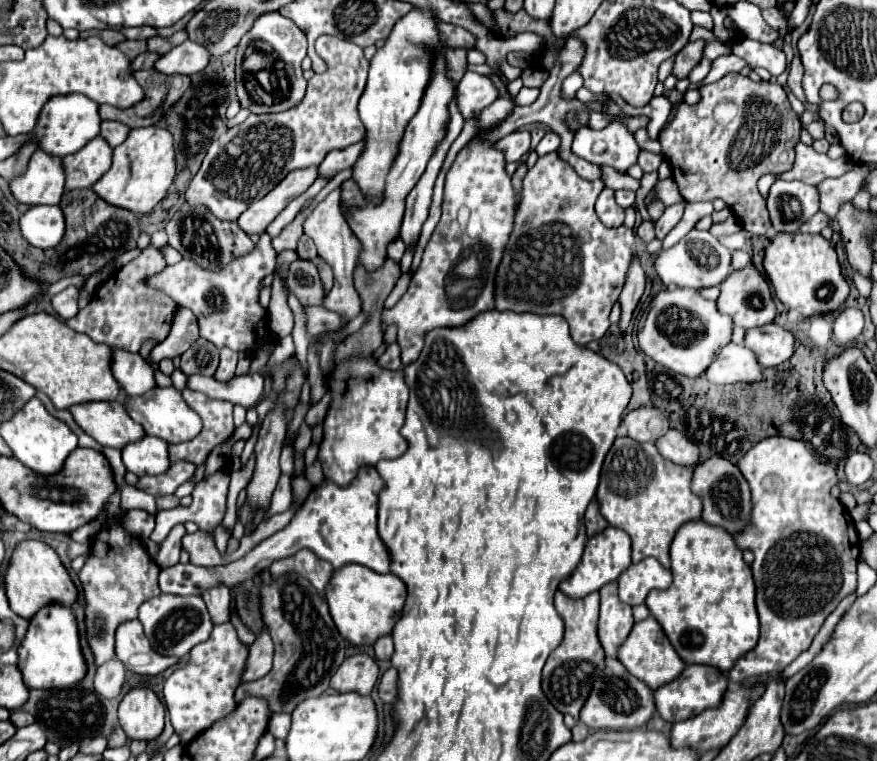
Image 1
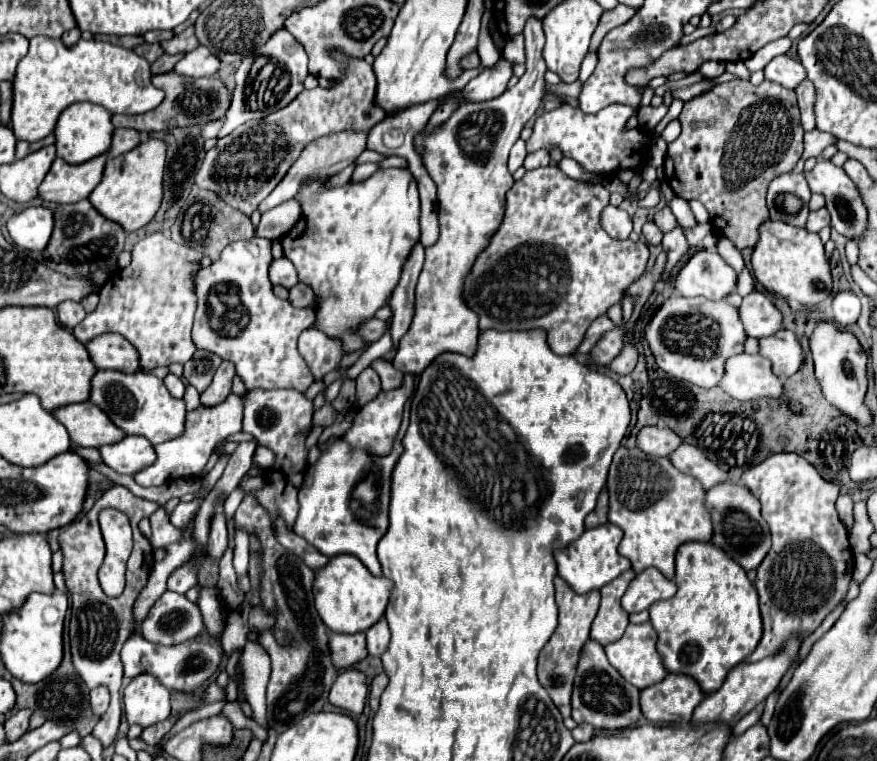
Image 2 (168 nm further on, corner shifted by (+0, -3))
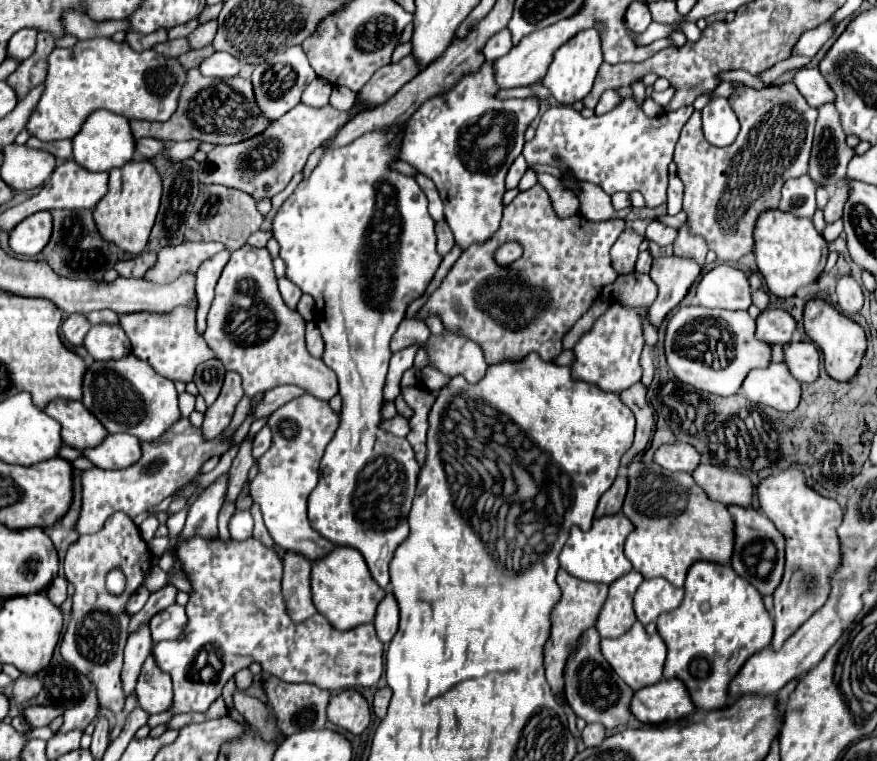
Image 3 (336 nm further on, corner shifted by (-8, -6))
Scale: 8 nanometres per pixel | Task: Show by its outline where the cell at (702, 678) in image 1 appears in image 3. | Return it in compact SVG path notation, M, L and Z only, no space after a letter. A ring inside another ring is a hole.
M679 678L661 680L653 686L637 690L631 700L631 712L643 724L661 724L663 720L675 722L695 712L691 696Z

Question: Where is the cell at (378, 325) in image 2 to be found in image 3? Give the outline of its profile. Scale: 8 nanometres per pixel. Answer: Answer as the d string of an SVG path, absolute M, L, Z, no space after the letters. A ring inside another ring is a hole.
M403 320L403 324L399 324L395 336L391 338L391 350L397 352L411 344L423 346L427 338L429 338L429 328L425 326L423 320Z

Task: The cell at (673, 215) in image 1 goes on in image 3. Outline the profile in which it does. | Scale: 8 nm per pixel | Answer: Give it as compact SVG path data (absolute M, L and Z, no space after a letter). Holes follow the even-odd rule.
M669 256L653 260L651 278L659 286L659 296L649 310L649 320L659 326L661 320L685 298L689 286L699 276L701 268L693 258Z

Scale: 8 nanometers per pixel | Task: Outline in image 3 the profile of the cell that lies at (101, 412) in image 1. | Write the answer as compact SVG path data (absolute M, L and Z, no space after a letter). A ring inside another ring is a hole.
M55 400L45 408L45 412L61 424L63 442L77 450L93 448L109 434L81 402Z

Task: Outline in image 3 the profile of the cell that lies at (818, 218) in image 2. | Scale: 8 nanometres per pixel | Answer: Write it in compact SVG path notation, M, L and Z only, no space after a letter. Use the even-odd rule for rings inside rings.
M839 186L839 188L835 190L835 194L829 198L827 206L823 208L823 212L825 212L825 224L833 224L835 220L841 218L845 200L847 200L847 190L845 190L845 186Z

